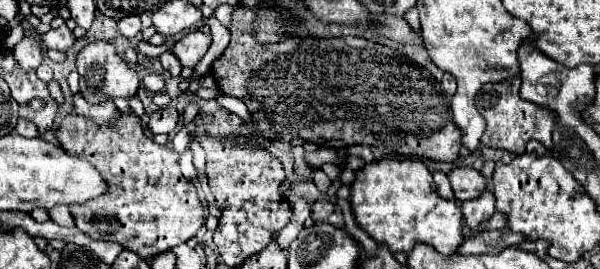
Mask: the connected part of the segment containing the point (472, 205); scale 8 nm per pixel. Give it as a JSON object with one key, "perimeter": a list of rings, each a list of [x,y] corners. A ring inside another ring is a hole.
{"perimeter":[[[487,180],[487,188],[477,198],[463,202],[461,210],[463,210],[463,216],[467,220],[469,230],[479,232],[479,224],[495,212],[495,196],[491,192],[491,182]]]}

